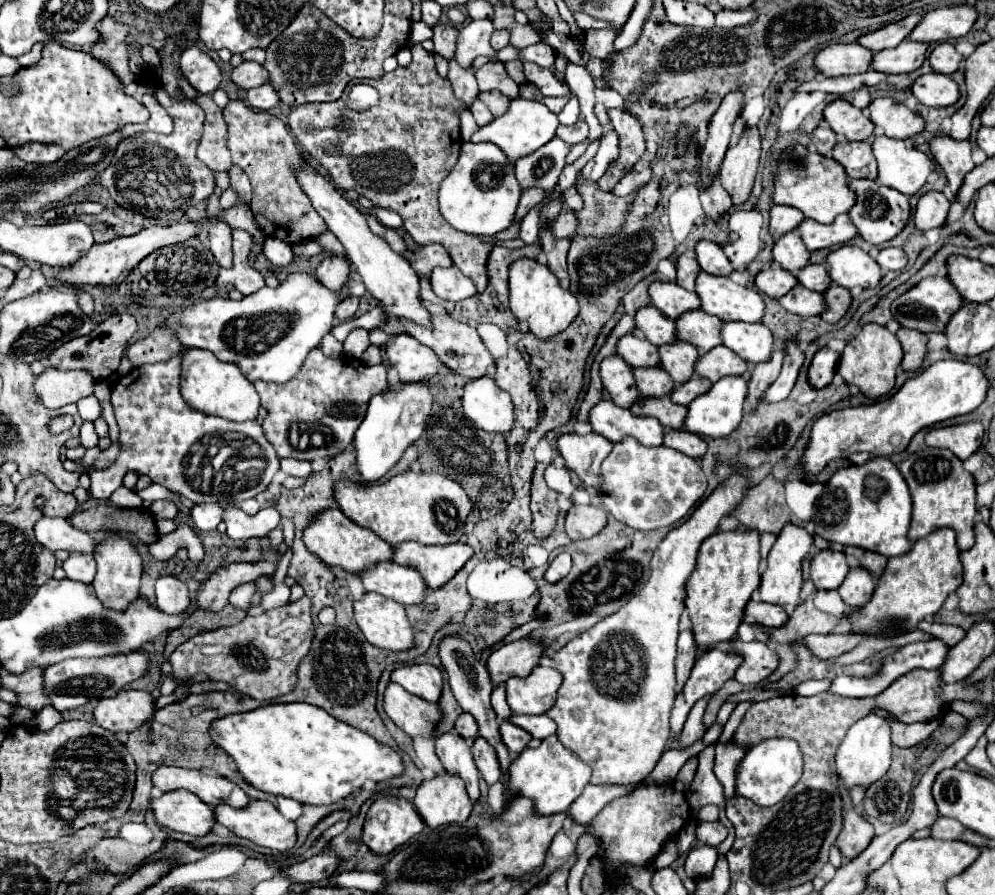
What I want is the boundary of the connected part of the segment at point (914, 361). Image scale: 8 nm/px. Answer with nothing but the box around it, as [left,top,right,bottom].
[896,327,928,371]

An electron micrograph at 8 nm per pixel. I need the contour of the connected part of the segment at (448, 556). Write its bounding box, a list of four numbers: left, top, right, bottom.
[394,541,474,589]

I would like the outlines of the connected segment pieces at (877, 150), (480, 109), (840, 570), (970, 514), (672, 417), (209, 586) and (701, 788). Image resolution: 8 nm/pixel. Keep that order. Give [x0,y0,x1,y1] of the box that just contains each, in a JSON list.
[[872,137,934,195],[472,99,494,127],[810,551,850,589],[900,447,976,551],[630,399,688,429],[198,561,278,611],[686,745,735,855]]

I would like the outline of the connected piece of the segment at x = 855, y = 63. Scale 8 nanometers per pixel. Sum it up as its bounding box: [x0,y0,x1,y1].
[816,43,874,77]

